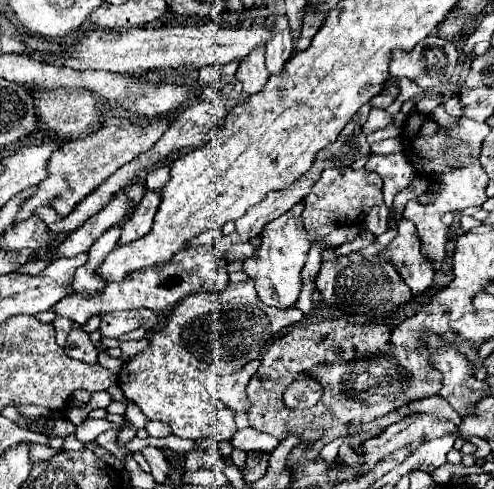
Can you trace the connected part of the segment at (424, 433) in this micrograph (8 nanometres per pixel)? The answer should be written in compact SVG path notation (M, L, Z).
M433 414L399 420L391 424L391 428L387 428L387 432L379 436L379 440L371 440L371 448L367 448L367 452L359 452L365 458L363 468L365 472L369 472L371 468L375 468L375 464L379 464L379 460L383 460L383 456L391 456L403 446L411 446L413 450L417 450L421 444L447 434L455 434L455 424Z

